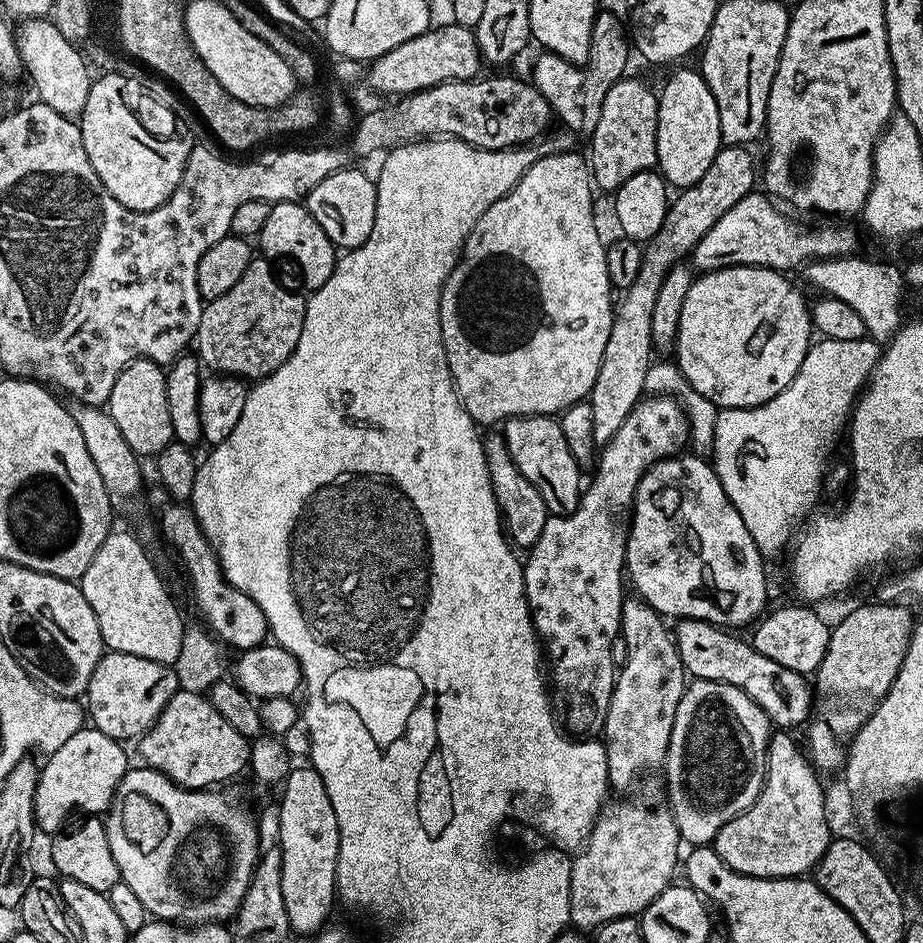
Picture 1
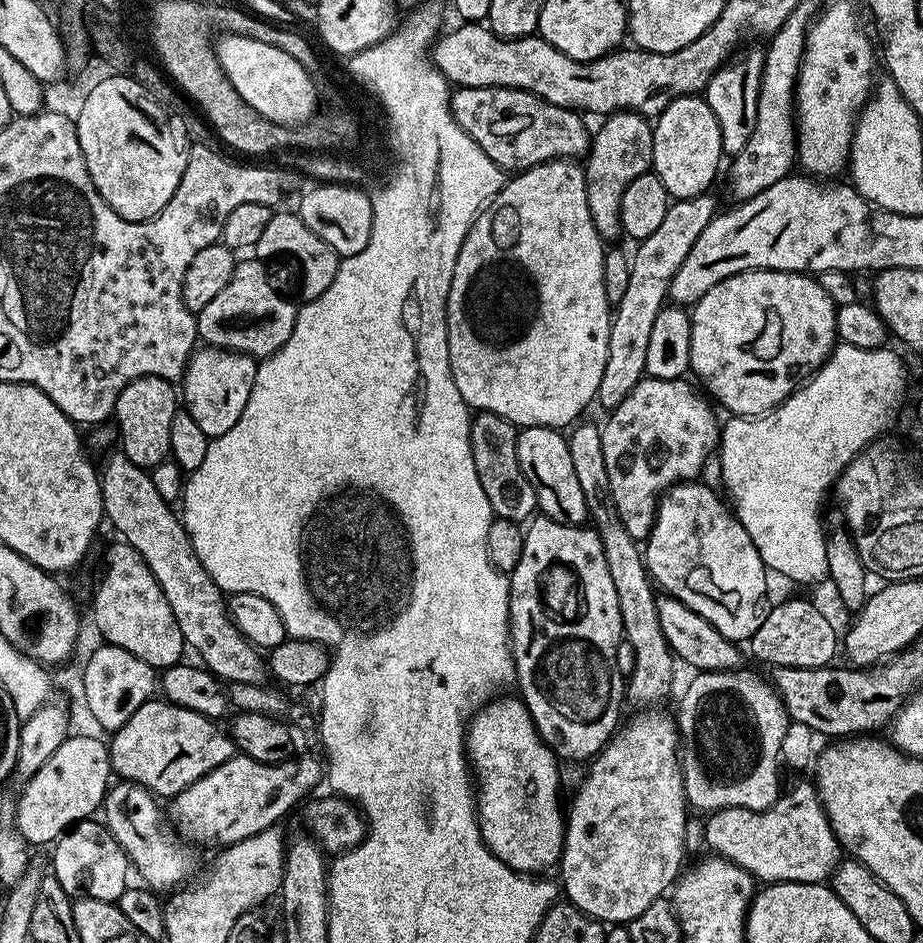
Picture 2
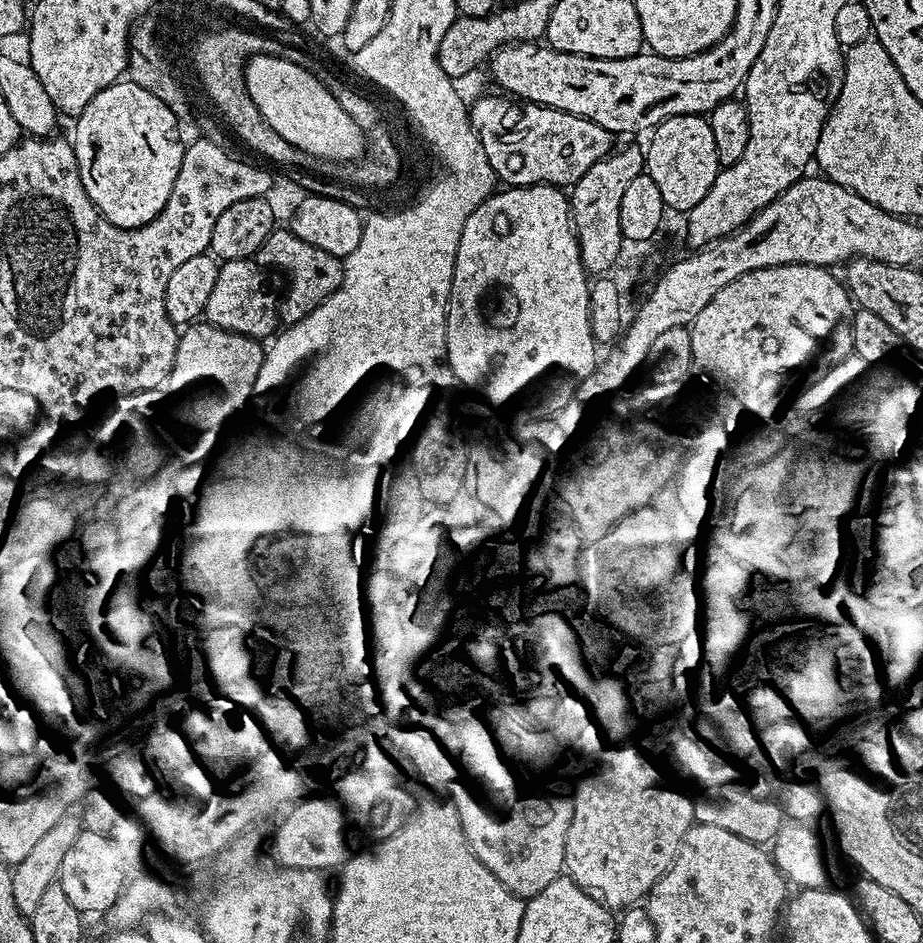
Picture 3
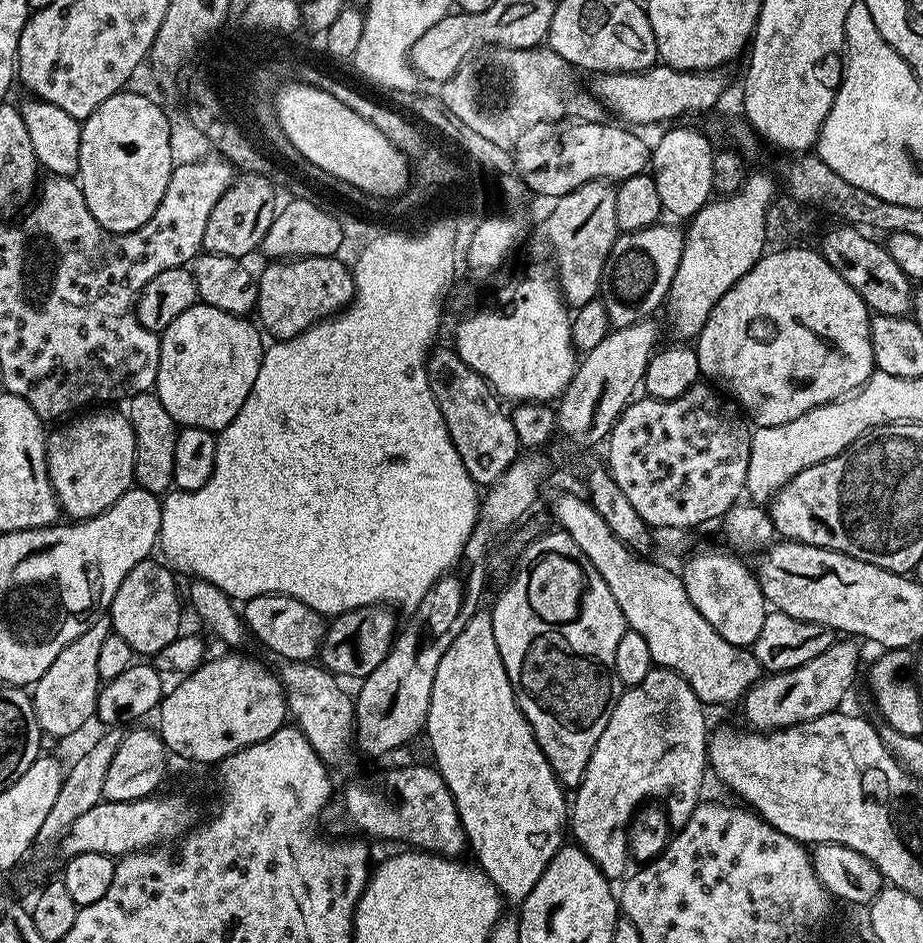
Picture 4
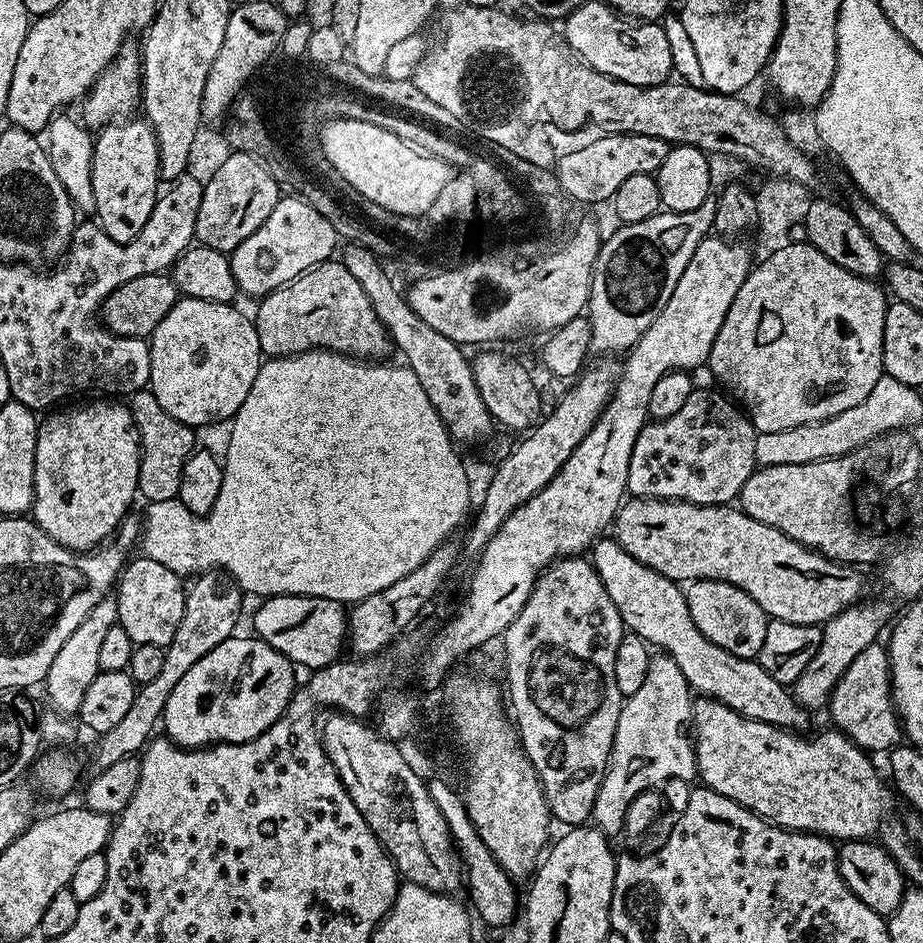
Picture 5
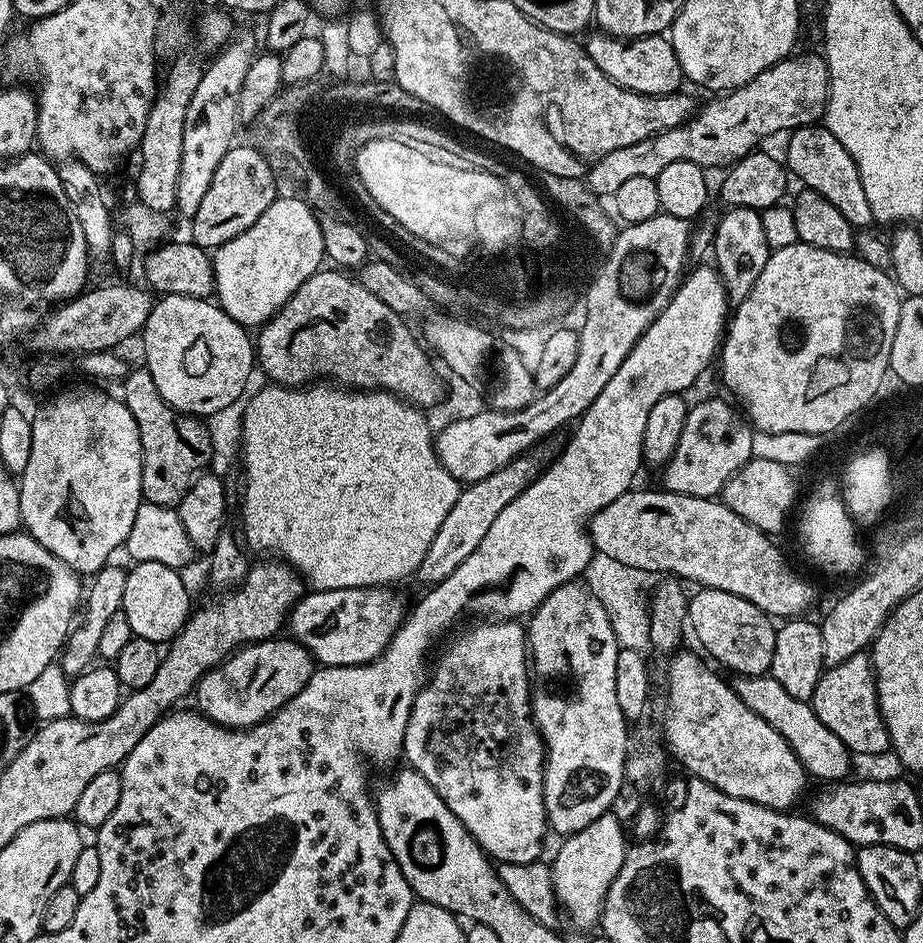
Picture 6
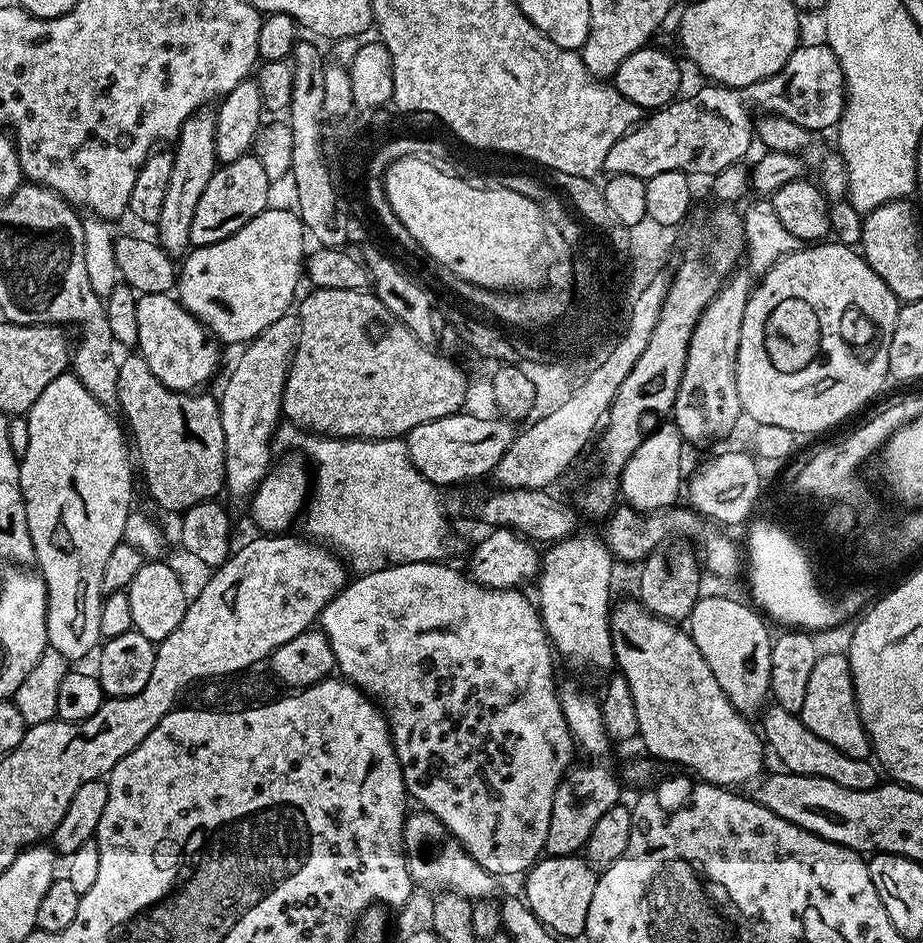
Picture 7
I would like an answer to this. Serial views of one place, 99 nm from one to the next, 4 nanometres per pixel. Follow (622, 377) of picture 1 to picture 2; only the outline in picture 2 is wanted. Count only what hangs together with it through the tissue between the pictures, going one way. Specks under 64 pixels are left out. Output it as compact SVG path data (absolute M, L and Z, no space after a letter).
M707 191L685 200L673 199L658 230L654 230L650 238L635 245L636 253L633 251L630 256L630 283L626 286L626 294L622 294L622 302L618 302L612 312L610 350L606 354L606 370L602 370L598 397L598 404L604 410L617 408L626 394L634 390L636 383L645 379L646 346L650 343L654 318L658 318L660 309L665 307L669 299L670 282L674 282L678 266L686 262L686 254L690 254L694 242L698 242L698 234L702 234L702 230L706 230L708 223L718 214L716 200L712 195L711 191Z

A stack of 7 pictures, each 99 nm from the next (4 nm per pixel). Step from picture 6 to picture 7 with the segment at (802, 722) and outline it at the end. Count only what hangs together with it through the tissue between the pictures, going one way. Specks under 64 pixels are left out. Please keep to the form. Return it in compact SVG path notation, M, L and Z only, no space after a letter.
M768 706L763 709L763 716L763 739L766 741L771 755L773 752L784 763L781 765L787 771L794 774L830 778L834 782L838 782L838 786L846 786L850 790L870 790L881 783L881 773L871 759L850 758L846 754L842 754L842 750L834 750L834 746L830 746L830 742L822 742L822 738L818 738L818 734L806 730L806 726L802 726L797 713L787 712L775 706Z

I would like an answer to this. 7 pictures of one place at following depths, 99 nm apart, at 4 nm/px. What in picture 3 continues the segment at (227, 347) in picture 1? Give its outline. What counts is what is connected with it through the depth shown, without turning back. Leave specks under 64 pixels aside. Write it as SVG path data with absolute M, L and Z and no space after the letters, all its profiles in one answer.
M251 259L223 261L218 270L218 280L214 282L214 290L210 293L210 302L206 302L204 316L227 332L252 336L259 341L263 341L264 336L271 337L277 331L278 300L264 285L263 274Z

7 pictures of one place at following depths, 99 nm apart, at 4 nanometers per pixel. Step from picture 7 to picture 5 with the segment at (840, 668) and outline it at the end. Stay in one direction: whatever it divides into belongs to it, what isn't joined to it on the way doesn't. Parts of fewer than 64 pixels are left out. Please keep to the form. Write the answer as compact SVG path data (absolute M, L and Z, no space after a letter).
M875 642L862 650L846 668L828 698L826 712L832 715L837 729L849 736L869 754L888 754L901 743L902 725L892 700L892 666L887 647Z

